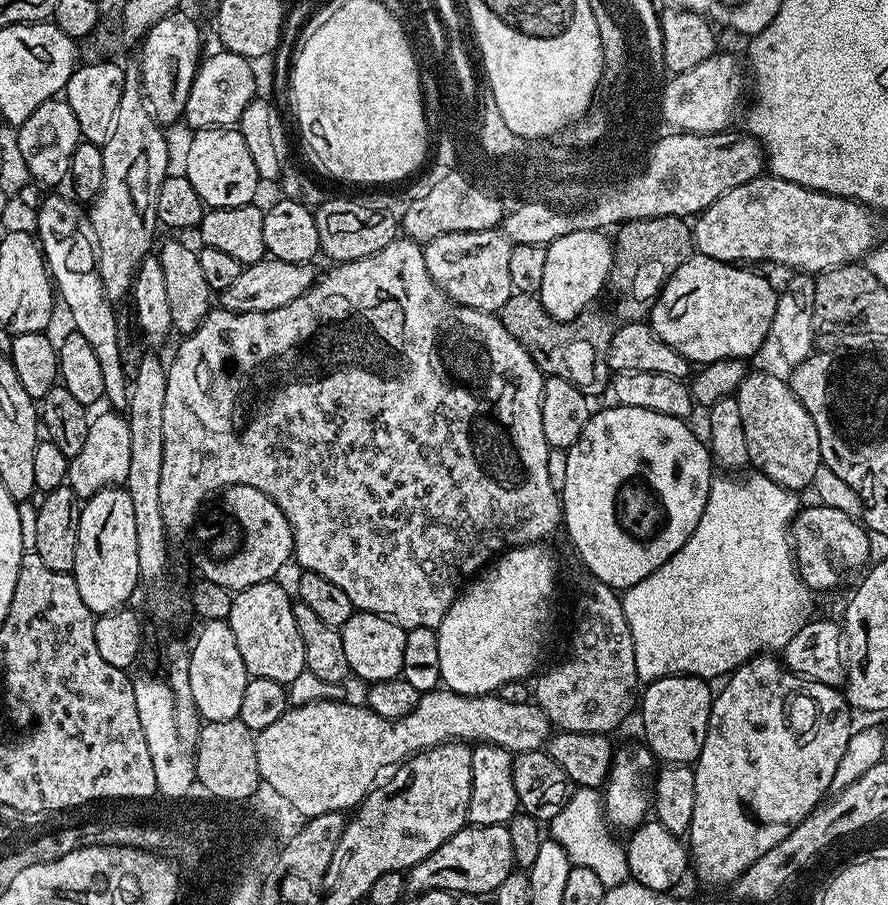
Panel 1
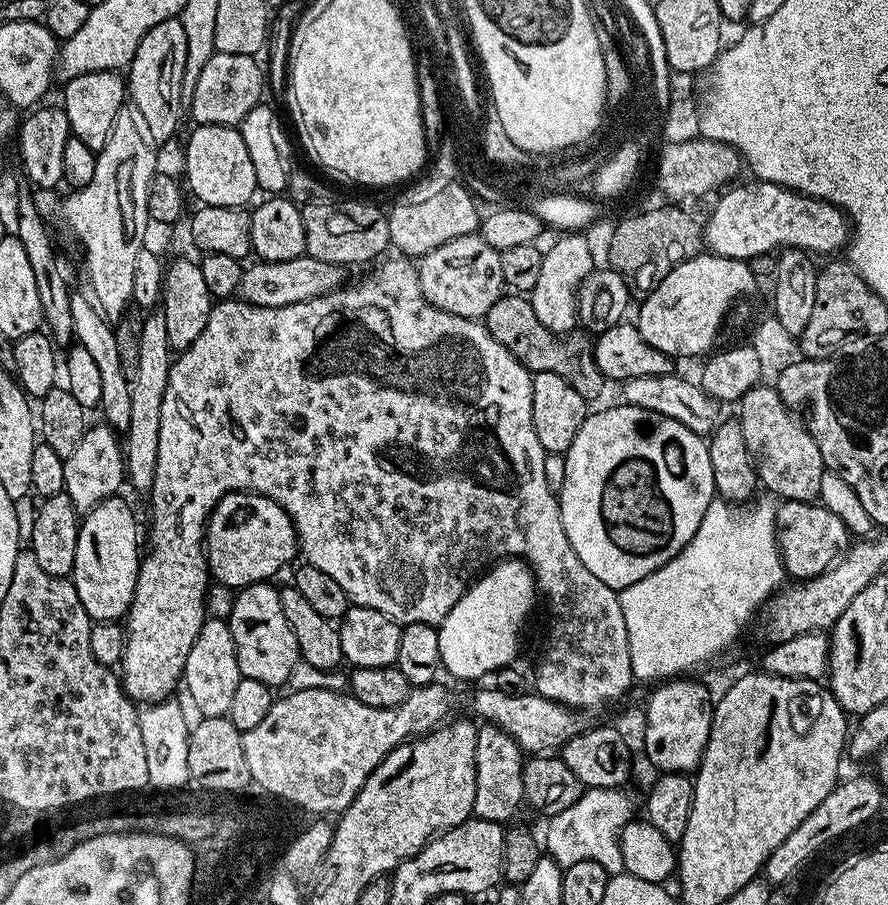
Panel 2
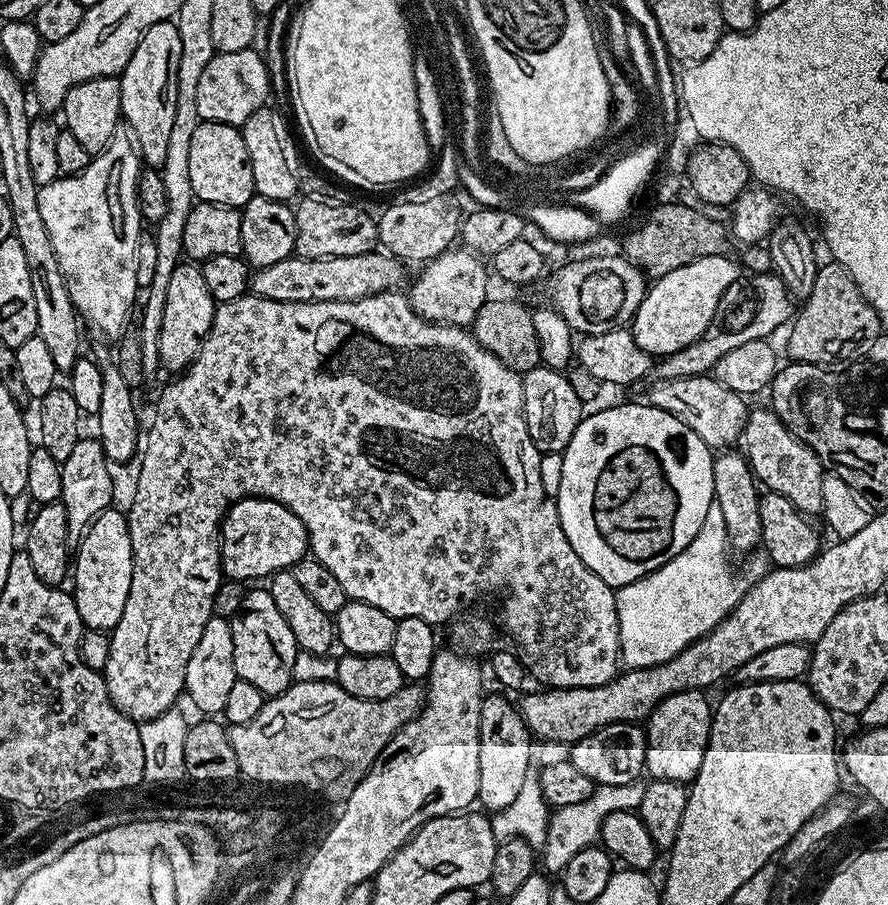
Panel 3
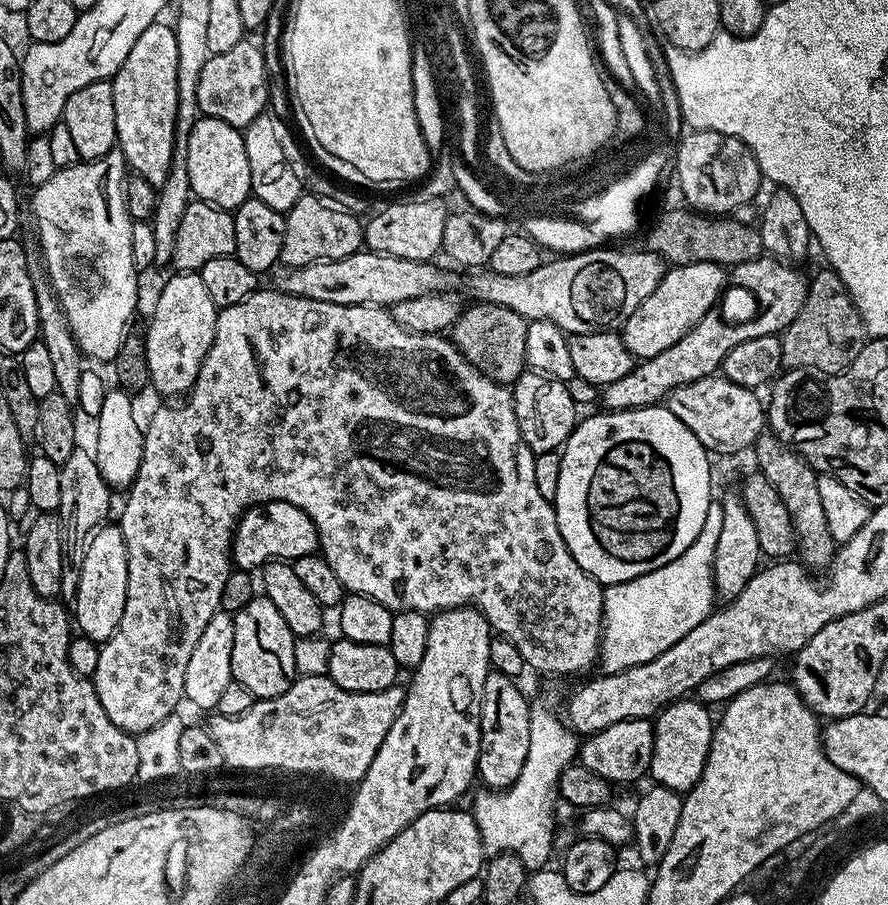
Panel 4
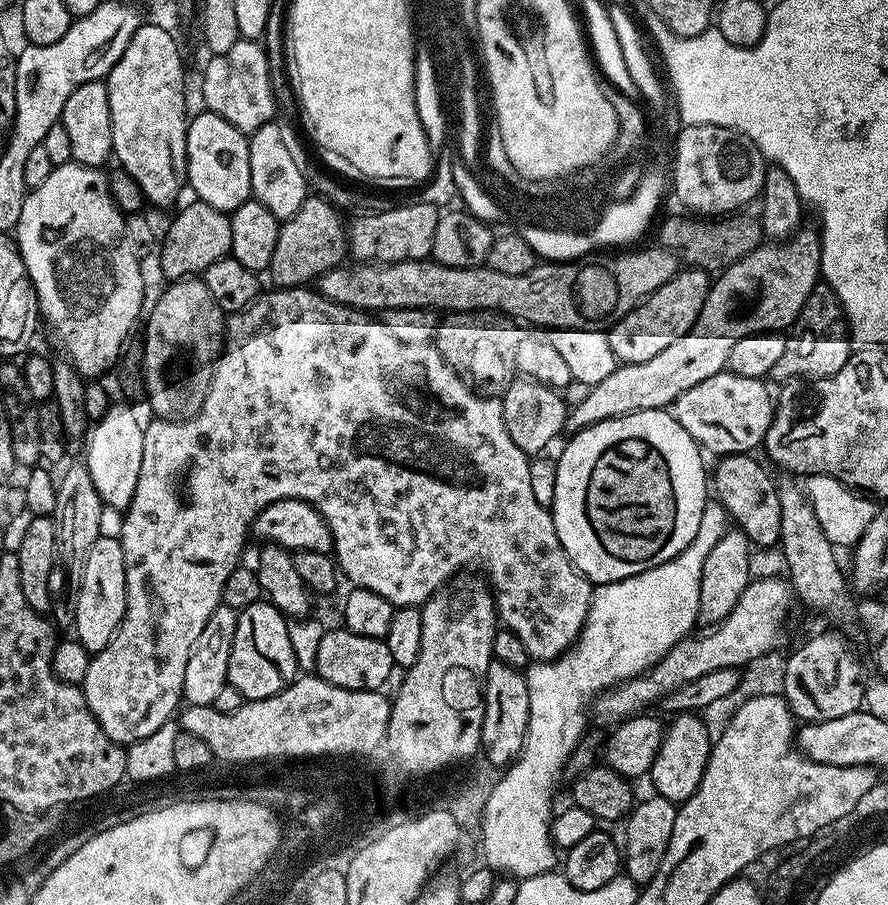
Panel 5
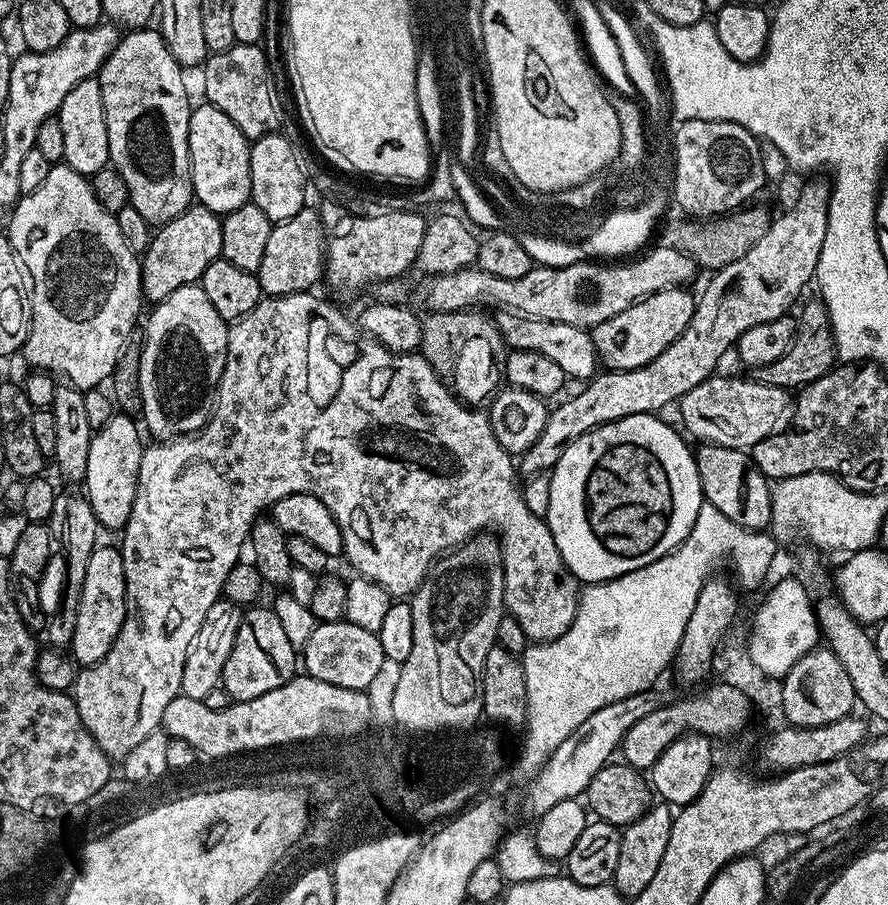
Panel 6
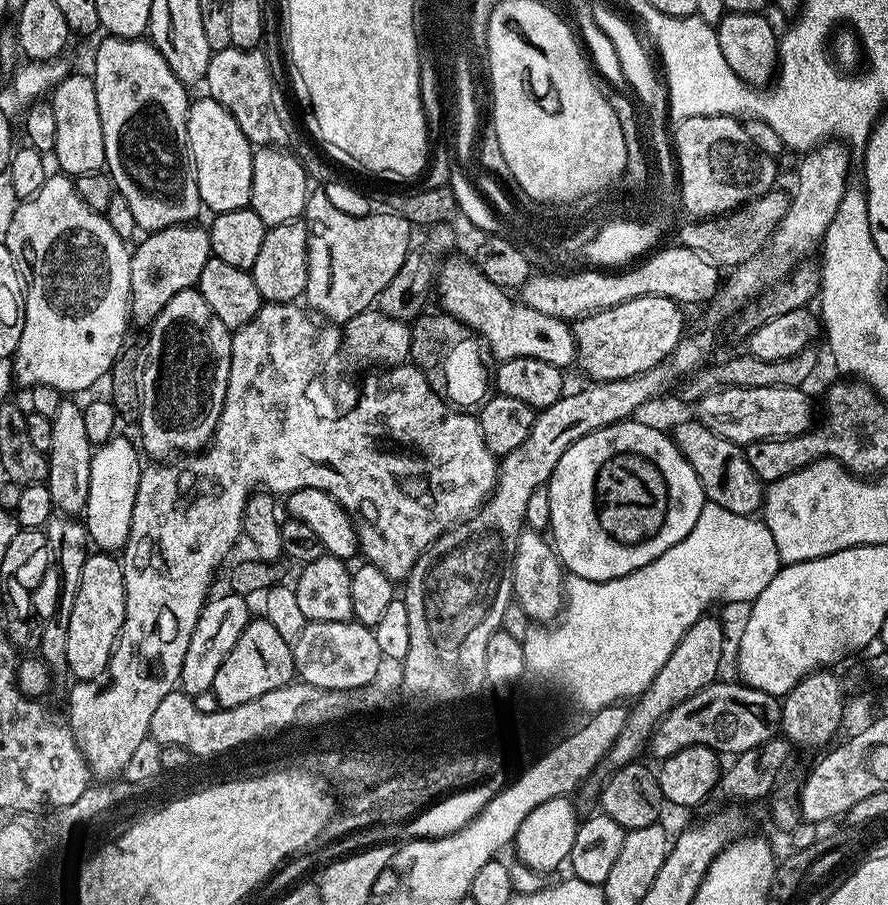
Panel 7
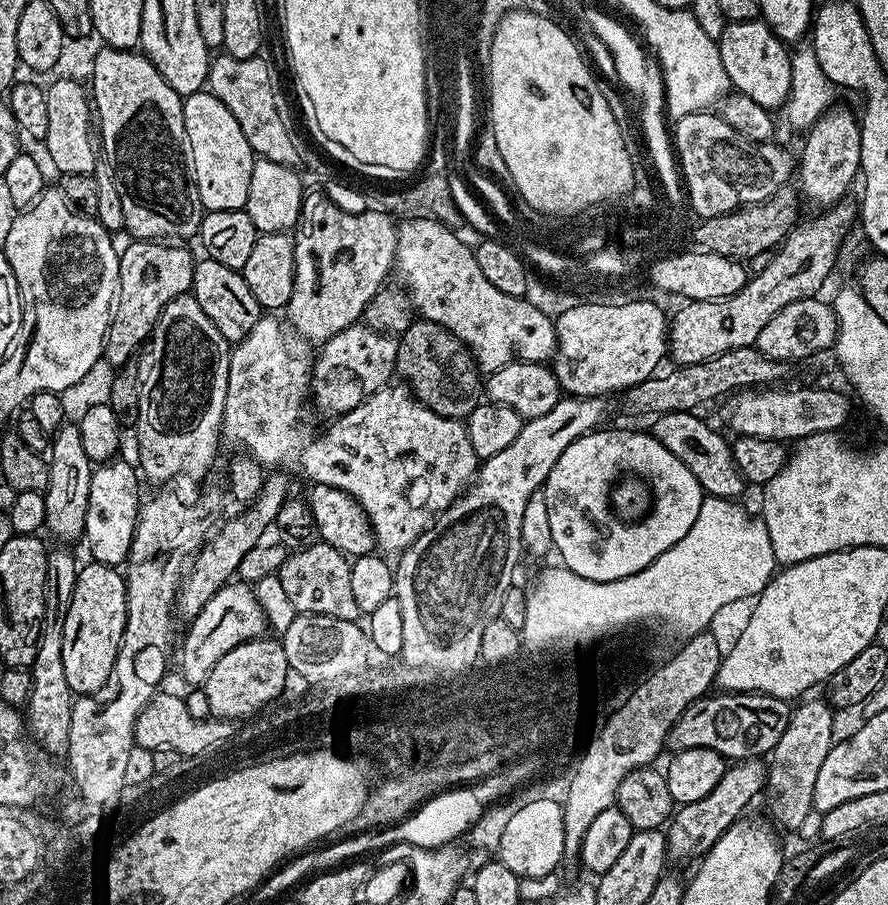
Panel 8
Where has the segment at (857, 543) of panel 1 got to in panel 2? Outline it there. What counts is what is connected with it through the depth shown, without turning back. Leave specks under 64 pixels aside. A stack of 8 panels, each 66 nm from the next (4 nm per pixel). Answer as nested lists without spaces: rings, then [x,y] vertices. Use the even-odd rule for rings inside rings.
[[[780,500],[776,504],[776,545],[780,548],[780,561],[784,563],[784,571],[793,581],[809,580],[832,567],[844,555],[850,544],[848,527],[838,518],[838,514],[830,514],[819,502],[806,500]]]

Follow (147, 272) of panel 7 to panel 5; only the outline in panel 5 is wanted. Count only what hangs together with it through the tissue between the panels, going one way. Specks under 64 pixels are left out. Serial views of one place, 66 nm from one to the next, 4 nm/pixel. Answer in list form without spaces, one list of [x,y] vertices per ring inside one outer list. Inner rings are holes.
[[[193,199],[191,203],[173,218],[172,225],[165,236],[163,233],[162,243],[158,248],[161,272],[159,275],[168,282],[183,280],[193,274],[203,274],[214,262],[218,262],[232,251],[232,222],[229,213],[220,212],[214,206],[197,199]]]

